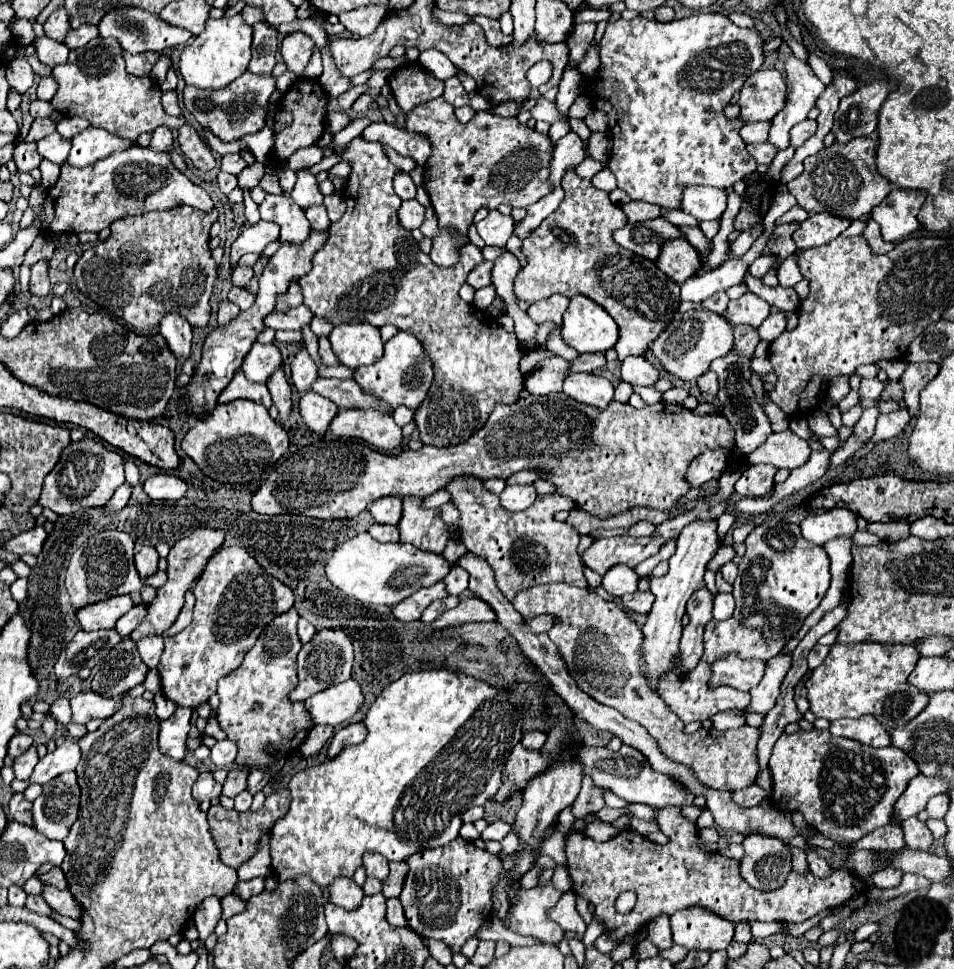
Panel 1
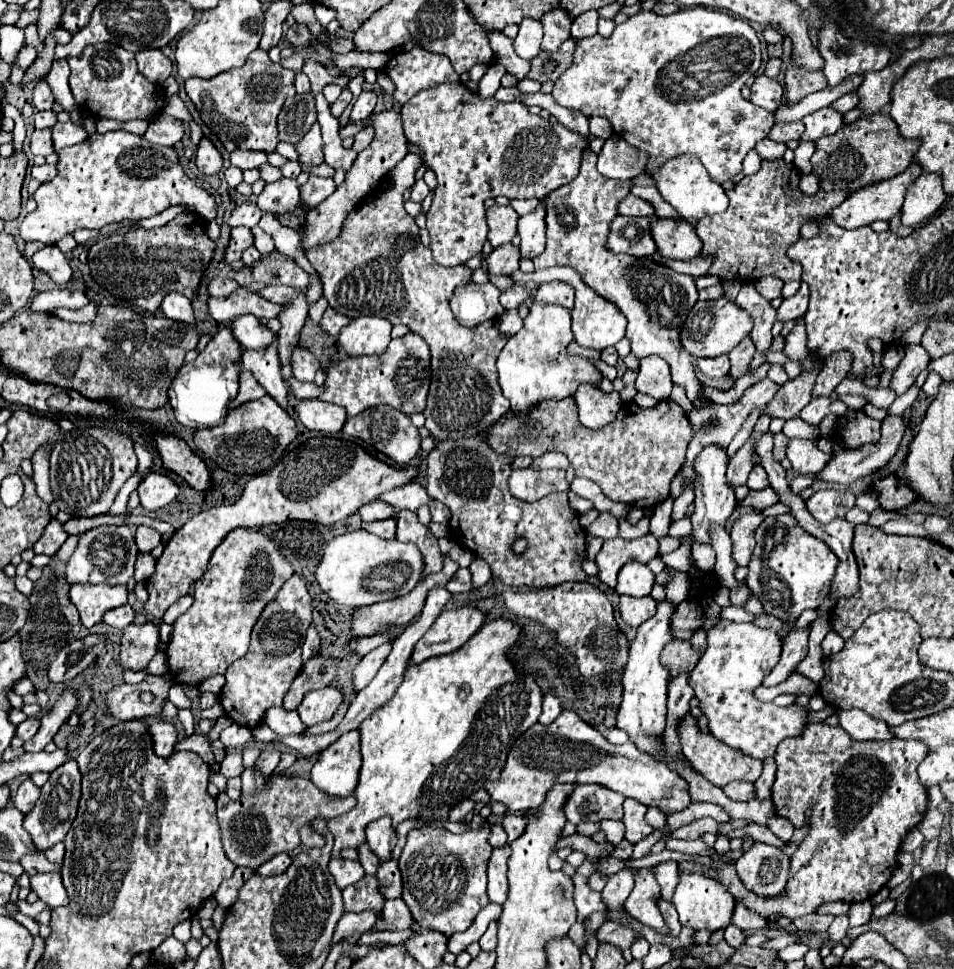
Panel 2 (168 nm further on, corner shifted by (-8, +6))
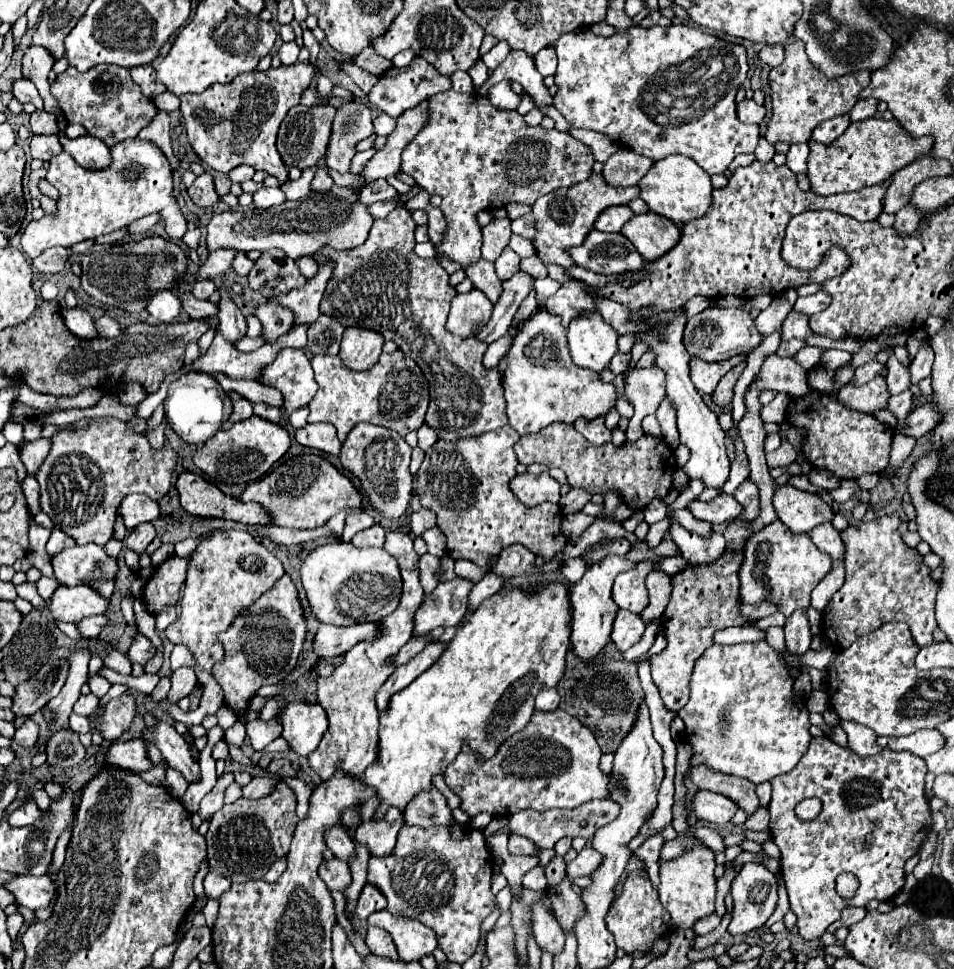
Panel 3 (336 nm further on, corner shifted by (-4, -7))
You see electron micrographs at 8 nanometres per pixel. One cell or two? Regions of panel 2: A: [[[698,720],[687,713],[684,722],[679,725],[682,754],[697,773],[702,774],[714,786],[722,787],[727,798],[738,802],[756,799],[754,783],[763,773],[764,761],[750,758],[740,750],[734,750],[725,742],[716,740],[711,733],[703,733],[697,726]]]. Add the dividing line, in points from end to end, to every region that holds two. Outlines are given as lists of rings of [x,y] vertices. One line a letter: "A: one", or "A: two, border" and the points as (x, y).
A: two, border (753, 783), (745, 780), (732, 780), (721, 786)

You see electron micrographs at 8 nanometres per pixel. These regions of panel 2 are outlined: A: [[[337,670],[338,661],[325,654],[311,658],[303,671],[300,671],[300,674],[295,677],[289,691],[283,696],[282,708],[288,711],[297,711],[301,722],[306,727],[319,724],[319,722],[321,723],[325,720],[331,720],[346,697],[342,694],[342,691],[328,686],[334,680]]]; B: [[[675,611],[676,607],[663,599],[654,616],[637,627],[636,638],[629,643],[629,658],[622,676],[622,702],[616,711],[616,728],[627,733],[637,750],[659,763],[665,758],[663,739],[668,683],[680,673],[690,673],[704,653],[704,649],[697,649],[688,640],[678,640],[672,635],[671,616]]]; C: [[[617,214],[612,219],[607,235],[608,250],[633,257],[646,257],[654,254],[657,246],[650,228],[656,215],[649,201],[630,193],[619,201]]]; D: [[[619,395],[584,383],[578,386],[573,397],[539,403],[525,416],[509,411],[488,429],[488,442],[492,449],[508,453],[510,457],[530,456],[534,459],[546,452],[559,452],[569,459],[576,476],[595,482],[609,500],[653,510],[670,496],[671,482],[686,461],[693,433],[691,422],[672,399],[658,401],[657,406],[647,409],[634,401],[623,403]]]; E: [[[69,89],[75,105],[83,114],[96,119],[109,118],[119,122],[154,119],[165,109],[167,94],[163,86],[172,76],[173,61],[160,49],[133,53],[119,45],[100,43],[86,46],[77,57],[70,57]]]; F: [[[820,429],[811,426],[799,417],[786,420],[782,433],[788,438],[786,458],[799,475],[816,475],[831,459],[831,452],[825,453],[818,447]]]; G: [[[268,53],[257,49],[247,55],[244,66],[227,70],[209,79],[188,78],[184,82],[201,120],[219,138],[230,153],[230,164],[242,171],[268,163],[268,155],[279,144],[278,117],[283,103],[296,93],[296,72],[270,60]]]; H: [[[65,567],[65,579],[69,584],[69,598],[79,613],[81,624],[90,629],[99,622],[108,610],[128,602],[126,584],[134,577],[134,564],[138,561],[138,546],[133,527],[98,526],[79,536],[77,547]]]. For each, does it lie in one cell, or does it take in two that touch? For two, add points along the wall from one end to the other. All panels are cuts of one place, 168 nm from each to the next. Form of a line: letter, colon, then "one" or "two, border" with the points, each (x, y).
A: two, border (327, 685), (309, 691), (302, 698), (296, 710)
B: two, border (675, 639), (671, 640), (659, 655), (669, 681)
C: two, border (618, 215), (636, 216), (654, 215)
D: two, border (573, 397), (578, 419), (589, 428), (598, 428), (612, 421), (623, 403)
E: two, border (134, 55), (138, 71), (144, 77), (162, 85)
F: two, border (788, 439), (797, 437), (816, 440)
G: two, border (229, 152), (238, 148), (244, 148), (260, 150), (268, 154)
H: two, border (69, 585), (73, 582), (99, 583), (105, 581), (111, 584), (124, 585)

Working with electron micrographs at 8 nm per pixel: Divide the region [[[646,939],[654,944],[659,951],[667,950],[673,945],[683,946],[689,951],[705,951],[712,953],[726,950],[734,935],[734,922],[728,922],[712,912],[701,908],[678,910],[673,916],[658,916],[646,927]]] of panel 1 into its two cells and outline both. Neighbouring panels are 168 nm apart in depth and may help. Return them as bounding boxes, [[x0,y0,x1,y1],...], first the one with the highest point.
[[670,908,734,951],[646,915,673,951]]

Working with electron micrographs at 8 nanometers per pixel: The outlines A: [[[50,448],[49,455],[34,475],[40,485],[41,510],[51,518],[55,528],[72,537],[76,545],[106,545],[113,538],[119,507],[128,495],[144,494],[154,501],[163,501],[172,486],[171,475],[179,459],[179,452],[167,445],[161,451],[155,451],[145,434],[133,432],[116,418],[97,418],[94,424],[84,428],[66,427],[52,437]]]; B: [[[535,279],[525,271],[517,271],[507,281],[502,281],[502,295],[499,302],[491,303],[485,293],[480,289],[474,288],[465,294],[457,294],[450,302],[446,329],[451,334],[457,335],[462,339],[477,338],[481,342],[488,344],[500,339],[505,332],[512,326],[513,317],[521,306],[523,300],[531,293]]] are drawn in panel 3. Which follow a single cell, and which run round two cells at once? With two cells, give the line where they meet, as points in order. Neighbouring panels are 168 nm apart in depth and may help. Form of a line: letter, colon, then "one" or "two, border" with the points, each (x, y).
A: one
B: two, border (494, 304), (486, 323), (475, 337)

